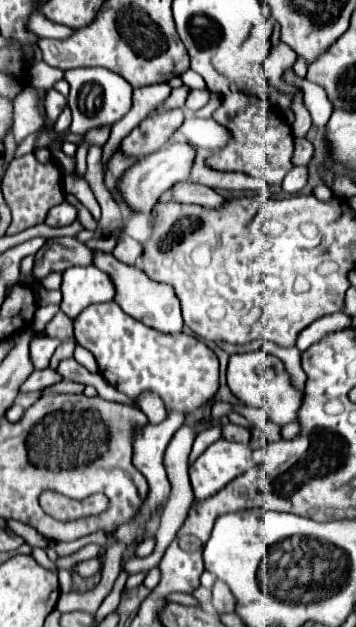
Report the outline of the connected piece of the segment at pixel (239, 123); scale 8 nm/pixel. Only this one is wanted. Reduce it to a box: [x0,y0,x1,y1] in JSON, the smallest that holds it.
[207,90,293,184]

